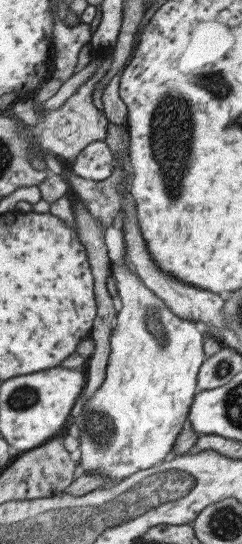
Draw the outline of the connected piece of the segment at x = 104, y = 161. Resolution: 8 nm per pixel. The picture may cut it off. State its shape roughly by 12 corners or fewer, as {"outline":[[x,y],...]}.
{"outline":[[94,141],[75,157],[72,171],[105,181],[114,155],[105,141]]}

